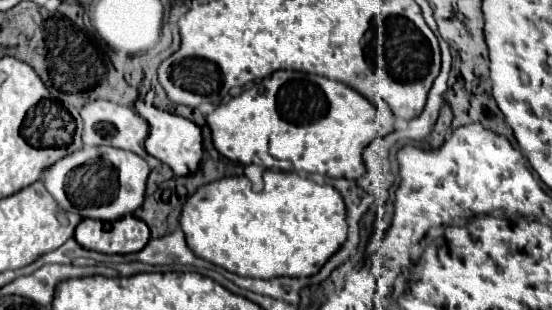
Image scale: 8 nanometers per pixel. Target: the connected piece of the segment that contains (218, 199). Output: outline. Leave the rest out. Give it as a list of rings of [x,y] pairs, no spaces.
[[[264,172],[264,184],[260,190],[252,188],[252,182],[246,176],[232,176],[206,184],[186,200],[180,216],[180,226],[186,234],[190,250],[228,272],[248,276],[248,278],[304,278],[318,274],[326,260],[342,248],[348,236],[346,224],[346,204],[342,194],[330,184],[316,184],[298,174],[286,172]]]

